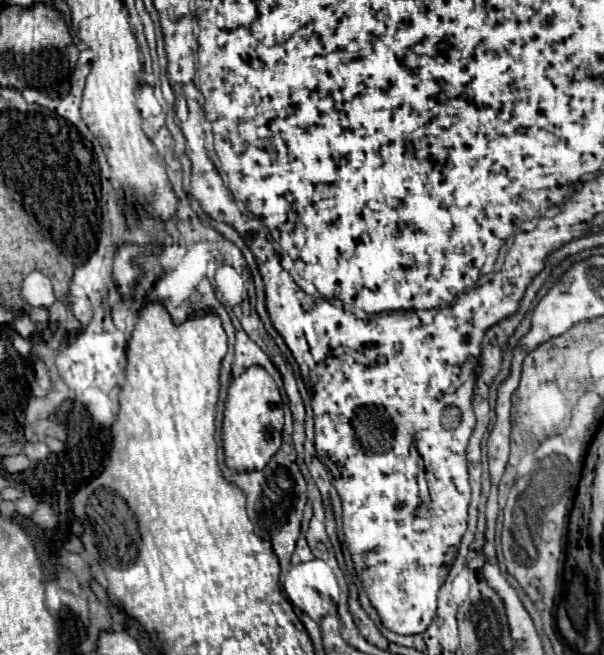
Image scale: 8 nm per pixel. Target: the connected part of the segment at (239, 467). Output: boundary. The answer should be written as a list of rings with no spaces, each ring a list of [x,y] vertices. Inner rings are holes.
[[[248,368],[230,382],[222,420],[224,462],[236,472],[262,470],[282,444],[282,398],[276,382],[264,368]]]

